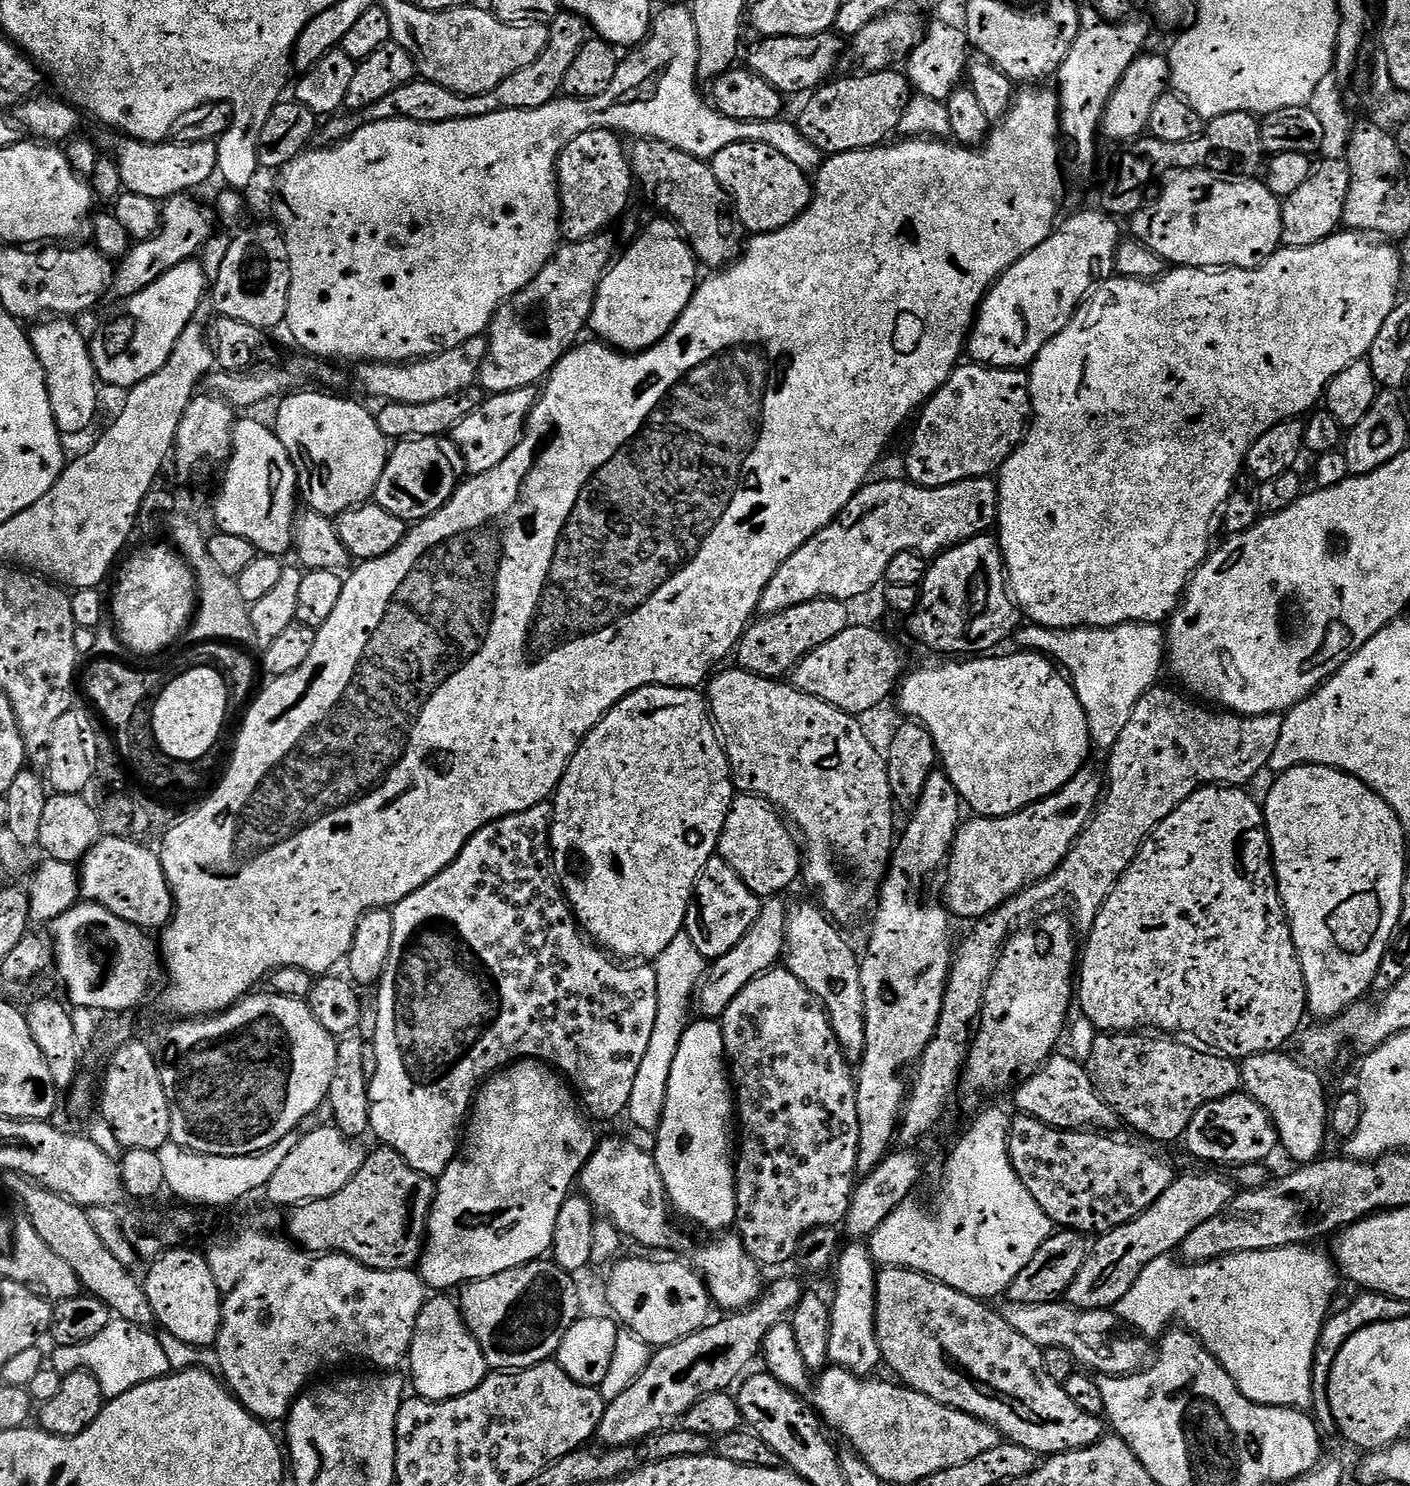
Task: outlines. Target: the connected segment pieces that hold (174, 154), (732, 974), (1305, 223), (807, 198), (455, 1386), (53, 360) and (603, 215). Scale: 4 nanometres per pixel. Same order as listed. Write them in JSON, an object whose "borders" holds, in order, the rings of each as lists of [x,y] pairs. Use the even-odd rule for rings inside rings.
{"borders":[[[[104,130],[100,140],[98,139],[99,147],[118,162],[124,191],[142,194],[142,198],[157,202],[166,202],[172,196],[195,193],[195,188],[202,187],[211,176],[215,177],[218,168],[216,143],[215,140],[203,140],[193,144],[151,144],[145,140],[134,140],[130,136],[117,134],[112,130]]],[[[780,898],[765,899],[761,903],[760,913],[754,926],[750,926],[750,930],[746,930],[742,942],[738,942],[738,946],[734,946],[734,950],[730,950],[718,959],[711,961],[710,967],[700,981],[698,991],[694,996],[694,1008],[696,1012],[700,1011],[698,1013],[701,1017],[723,1017],[726,1006],[730,1006],[730,1002],[734,1002],[734,998],[738,998],[738,994],[746,985],[754,982],[754,978],[758,978],[763,972],[769,972],[771,968],[777,967],[778,961],[784,954],[784,931],[786,930],[786,914],[788,913],[785,901],[782,901],[783,899]]],[[[1347,159],[1324,160],[1321,164],[1319,161],[1313,167],[1310,178],[1306,178],[1306,182],[1302,182],[1302,186],[1294,190],[1294,194],[1283,197],[1280,206],[1282,210],[1281,245],[1285,248],[1314,246],[1328,236],[1333,236],[1343,225],[1344,207],[1349,190],[1350,170]]],[[[750,141],[738,142],[718,150],[718,154],[712,157],[710,163],[714,170],[714,178],[718,178],[718,182],[727,190],[732,200],[736,219],[739,220],[741,229],[745,233],[748,231],[748,234],[759,234],[782,230],[782,226],[790,226],[790,222],[797,220],[810,206],[814,184],[809,173],[800,169],[790,158],[778,153],[771,146]]],[[[436,1294],[425,1299],[418,1314],[412,1345],[408,1348],[407,1367],[412,1367],[410,1384],[416,1387],[415,1395],[422,1400],[439,1402],[470,1394],[490,1374],[490,1369],[478,1342],[464,1325],[459,1303],[451,1295]]],[[[52,318],[40,322],[30,332],[32,350],[48,380],[48,401],[58,430],[65,436],[84,432],[96,420],[100,408],[100,392],[96,389],[98,377],[89,348],[89,337],[83,336],[68,318]]],[[[603,128],[578,134],[560,151],[556,182],[560,186],[560,234],[567,243],[577,244],[597,236],[625,215],[632,188],[634,192],[634,177],[626,144],[624,148],[620,140],[617,133]]]]}

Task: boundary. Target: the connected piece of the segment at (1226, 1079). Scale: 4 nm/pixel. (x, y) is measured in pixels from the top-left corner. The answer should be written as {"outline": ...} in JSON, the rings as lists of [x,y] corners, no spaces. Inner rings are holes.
{"outline":[[[1136,1032],[1096,1034],[1086,1067],[1100,1097],[1136,1131],[1133,1133],[1152,1142],[1179,1141],[1202,1106],[1241,1091],[1240,1064],[1212,1050],[1179,1044],[1176,1038],[1155,1040],[1152,1036]]]}

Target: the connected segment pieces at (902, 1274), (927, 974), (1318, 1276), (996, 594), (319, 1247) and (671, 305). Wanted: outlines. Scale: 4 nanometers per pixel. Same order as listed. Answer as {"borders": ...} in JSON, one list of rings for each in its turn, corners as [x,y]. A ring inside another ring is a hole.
{"borders":[[[[881,1267],[876,1277],[876,1337],[878,1338],[883,1363],[885,1365],[889,1364],[901,1376],[897,1377],[907,1387],[913,1388],[915,1392],[926,1394],[930,1398],[934,1398],[934,1402],[942,1402],[946,1406],[962,1410],[974,1418],[985,1420],[987,1424],[1000,1431],[1001,1437],[1005,1441],[1025,1447],[1027,1450],[1035,1452],[1037,1457],[1057,1456],[1060,1452],[1073,1452],[1098,1442],[1101,1436],[1105,1435],[1105,1421],[1100,1416],[1082,1410],[1067,1394],[1064,1385],[1054,1382],[1054,1378],[1050,1378],[1050,1374],[1046,1374],[1042,1349],[1034,1342],[1030,1342],[1030,1338],[1022,1338],[1022,1334],[1018,1334],[1018,1330],[1011,1328],[997,1309],[995,1312],[994,1309],[988,1307],[992,1306],[989,1306],[983,1300],[976,1300],[972,1296],[962,1294],[958,1290],[954,1290],[921,1272],[915,1272],[909,1268]]],[[[933,770],[930,778],[926,778],[926,786],[922,786],[922,794],[920,801],[916,803],[916,807],[911,809],[908,820],[908,829],[899,833],[898,839],[895,841],[892,858],[888,865],[888,875],[884,877],[884,884],[880,888],[878,897],[878,907],[875,909],[876,925],[872,928],[872,937],[868,940],[868,949],[862,952],[860,961],[860,973],[862,974],[862,998],[866,1002],[866,1050],[858,1065],[858,1075],[856,1076],[856,1101],[858,1102],[858,1166],[857,1173],[861,1177],[870,1175],[878,1165],[888,1157],[888,1153],[893,1151],[895,1141],[898,1136],[898,1129],[902,1123],[902,1113],[906,1103],[906,1076],[904,1080],[904,1067],[915,1065],[919,1061],[926,1046],[932,1041],[932,1036],[936,1033],[936,1027],[940,1021],[942,1014],[942,1002],[944,1001],[944,988],[948,984],[948,970],[952,967],[952,958],[954,955],[954,940],[948,937],[948,920],[950,921],[950,913],[947,908],[939,903],[927,904],[926,901],[920,900],[920,891],[924,888],[924,883],[948,863],[948,855],[952,853],[952,843],[956,837],[962,823],[962,815],[960,816],[960,808],[962,809],[962,801],[958,790],[954,790],[954,782],[950,782],[950,778],[943,770]]],[[[1290,1244],[1287,1248],[1275,1248],[1265,1252],[1233,1252],[1219,1256],[1217,1260],[1206,1260],[1203,1264],[1187,1262],[1175,1264],[1171,1255],[1154,1258],[1154,1262],[1150,1262],[1146,1266],[1146,1270],[1142,1270],[1142,1274],[1138,1274],[1138,1282],[1134,1282],[1134,1286],[1130,1286],[1130,1290],[1126,1290],[1126,1298],[1122,1298],[1116,1304],[1114,1311],[1121,1321],[1125,1320],[1126,1323],[1133,1324],[1136,1327],[1133,1329],[1137,1333],[1148,1338],[1159,1337],[1171,1325],[1168,1323],[1177,1316],[1178,1319],[1184,1320],[1183,1327],[1203,1342],[1208,1353],[1221,1364],[1226,1370],[1226,1374],[1230,1374],[1230,1378],[1234,1378],[1238,1390],[1246,1398],[1250,1398],[1255,1404],[1269,1404],[1275,1408],[1308,1410],[1312,1406],[1312,1363],[1316,1353],[1316,1343],[1320,1337],[1320,1331],[1324,1329],[1324,1322],[1330,1315],[1330,1309],[1333,1307],[1332,1299],[1336,1296],[1336,1280],[1338,1281],[1338,1269],[1333,1257],[1329,1253],[1327,1256],[1326,1253],[1319,1252],[1316,1248],[1319,1247]]],[[[981,534],[974,538],[970,538],[966,542],[956,544],[953,548],[944,549],[939,556],[935,557],[935,559],[929,563],[928,572],[924,576],[923,584],[919,585],[919,589],[920,601],[914,611],[907,617],[908,628],[912,631],[912,636],[918,643],[925,644],[926,647],[933,648],[936,652],[944,652],[940,654],[988,654],[993,650],[999,649],[996,647],[998,647],[1007,636],[1014,635],[1016,627],[1018,627],[1017,632],[1021,627],[1020,620],[1022,621],[1022,616],[1014,603],[1014,597],[1010,591],[1010,585],[1004,566],[1004,556],[1000,553],[1000,542],[995,535]]],[[[376,1146],[364,1158],[364,1164],[338,1190],[338,1194],[330,1194],[330,1198],[315,1200],[291,1209],[292,1217],[288,1220],[287,1235],[299,1247],[317,1254],[325,1252],[341,1252],[343,1256],[362,1262],[362,1266],[374,1270],[406,1270],[415,1269],[426,1243],[428,1231],[428,1215],[432,1209],[432,1199],[436,1196],[436,1186],[431,1176],[424,1176],[414,1170],[392,1148]]],[[[659,218],[631,241],[628,249],[596,285],[596,297],[588,328],[597,341],[617,352],[645,352],[658,343],[678,322],[698,287],[698,261],[676,221]],[[644,232],[644,233],[643,233]],[[624,252],[624,253],[623,253]],[[620,260],[620,261],[619,261]]]]}

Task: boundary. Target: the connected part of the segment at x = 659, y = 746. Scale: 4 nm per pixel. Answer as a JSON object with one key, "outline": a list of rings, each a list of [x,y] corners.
{"outline":[[[651,684],[645,688],[640,688],[637,692],[630,693],[626,698],[622,698],[612,709],[602,717],[592,728],[591,734],[581,742],[580,748],[572,755],[572,761],[568,764],[568,769],[564,772],[564,777],[560,780],[560,785],[556,788],[552,805],[552,829],[548,831],[548,842],[550,845],[550,868],[554,873],[555,883],[559,884],[564,893],[564,899],[572,907],[572,913],[576,916],[576,922],[580,925],[585,936],[591,938],[599,944],[605,952],[616,958],[623,958],[628,962],[652,962],[656,957],[666,950],[666,946],[678,936],[680,932],[685,931],[684,923],[688,917],[688,907],[692,901],[692,892],[696,889],[696,880],[702,874],[706,862],[710,862],[712,856],[717,855],[720,847],[720,835],[726,826],[726,818],[732,809],[734,799],[734,785],[732,782],[732,770],[728,767],[728,756],[724,753],[724,745],[718,735],[718,729],[712,719],[711,711],[703,691],[695,688],[671,688],[665,684]]]}

